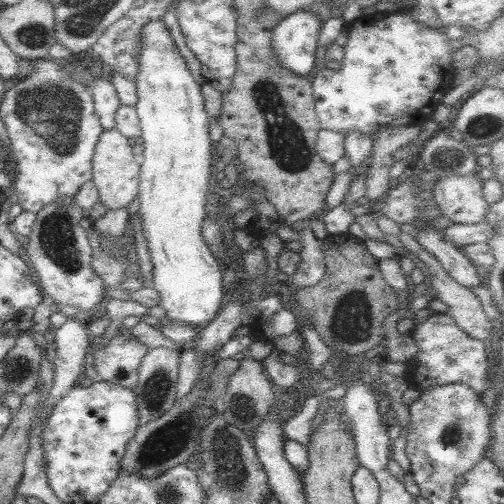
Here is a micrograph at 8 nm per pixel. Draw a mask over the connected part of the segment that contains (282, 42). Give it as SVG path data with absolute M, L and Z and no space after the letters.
M296 11L281 19L272 31L272 48L279 56L279 61L297 75L306 76L319 60L317 56L318 35L320 35L321 20L312 11Z

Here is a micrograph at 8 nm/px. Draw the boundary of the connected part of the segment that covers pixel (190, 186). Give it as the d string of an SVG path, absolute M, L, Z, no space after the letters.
M162 19L148 21L142 30L142 51L138 57L139 71L136 75L137 103L135 109L141 124L144 147L140 158L139 200L142 232L148 242L152 269L152 282L160 295L160 305L166 312L163 321L172 321L201 328L206 326L220 310L227 286L225 273L213 257L204 240L202 229L205 217L206 194L210 188L211 164L215 162L217 150L209 137L209 114L206 112L201 85L196 82L186 66L186 61L168 33Z

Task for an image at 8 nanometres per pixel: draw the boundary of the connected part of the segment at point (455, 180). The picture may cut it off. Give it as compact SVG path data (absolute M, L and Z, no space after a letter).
M483 175L439 178L433 195L440 214L454 223L482 223L491 204L483 197Z

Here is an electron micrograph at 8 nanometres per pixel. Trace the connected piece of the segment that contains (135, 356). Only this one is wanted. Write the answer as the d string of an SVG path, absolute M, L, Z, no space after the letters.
M122 336L110 340L108 343L92 346L89 352L89 361L93 362L94 368L101 381L119 385L123 388L134 389L138 385L139 366L143 356L149 348L138 339L124 339Z

